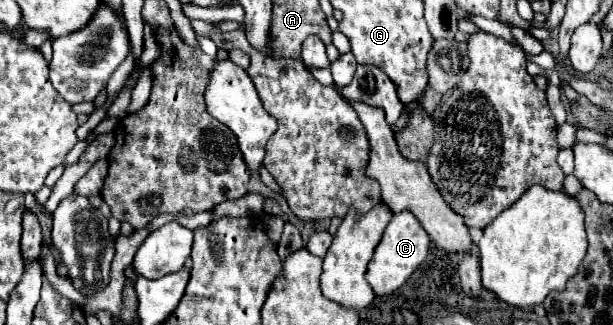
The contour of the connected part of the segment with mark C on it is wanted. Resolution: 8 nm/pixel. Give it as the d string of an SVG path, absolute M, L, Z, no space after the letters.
M410 210L394 214L394 220L386 226L384 236L374 250L374 256L366 272L366 280L376 292L376 296L386 296L398 290L410 278L410 274L426 260L428 248L430 248L430 236L422 228L422 224L416 220L416 216L412 216Z

